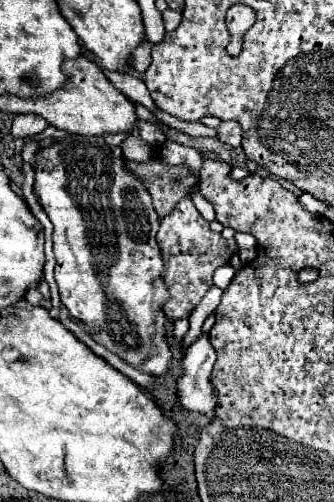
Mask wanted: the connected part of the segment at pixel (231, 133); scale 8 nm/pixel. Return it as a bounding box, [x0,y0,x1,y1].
[219,120,241,148]

